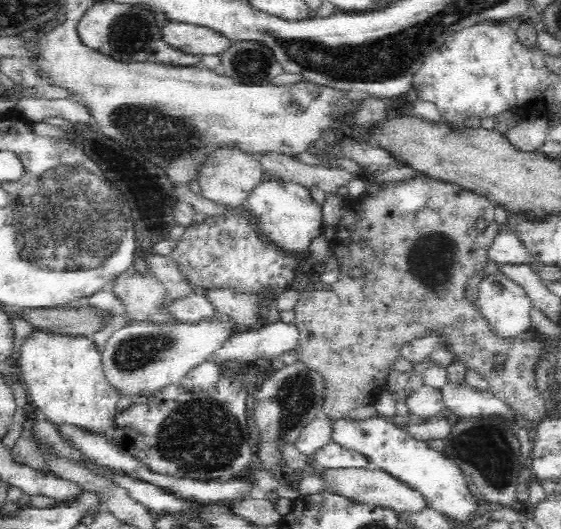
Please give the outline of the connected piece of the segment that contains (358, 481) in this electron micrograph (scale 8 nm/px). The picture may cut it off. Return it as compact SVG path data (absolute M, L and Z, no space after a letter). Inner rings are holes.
M365 468L325 469L321 472L329 480L329 490L339 495L354 499L361 504L371 504L395 512L418 512L429 508L427 498L421 492L411 489L402 481L391 477L381 470Z

